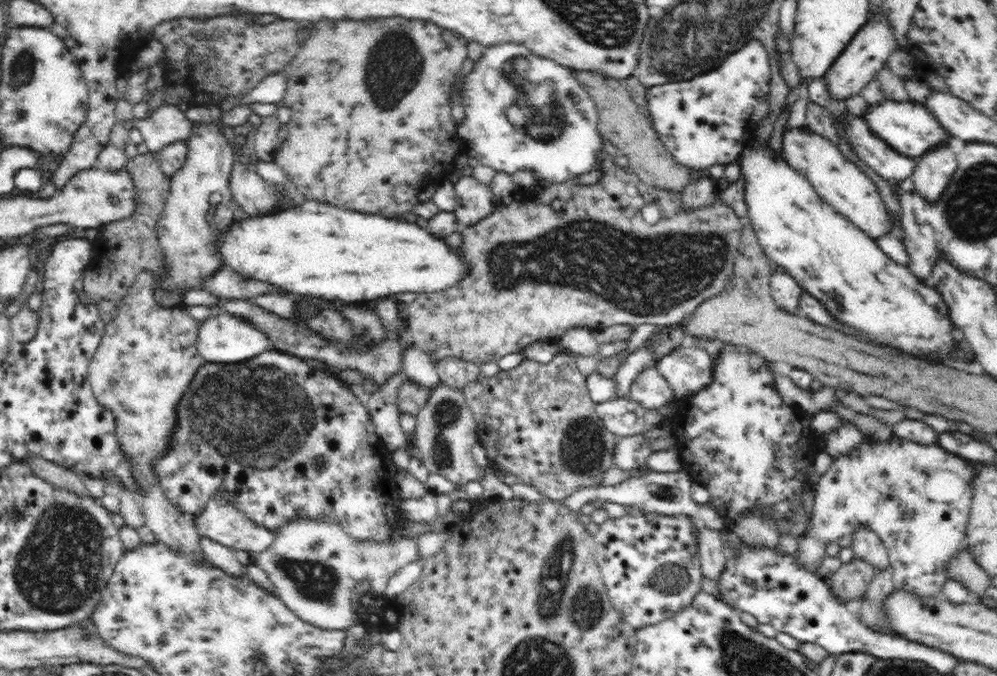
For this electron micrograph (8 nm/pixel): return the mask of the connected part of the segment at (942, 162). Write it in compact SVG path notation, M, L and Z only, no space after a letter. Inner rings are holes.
M940 144L916 159L912 172L915 190L928 202L936 202L946 190L950 178L957 168L957 155L946 144Z

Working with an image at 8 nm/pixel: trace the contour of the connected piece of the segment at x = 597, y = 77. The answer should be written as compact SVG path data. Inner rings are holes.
M574 72L574 78L582 84L598 109L599 133L609 140L628 158L628 169L638 175L647 185L681 193L690 179L690 169L678 163L667 152L652 124L645 118L641 108L634 102L629 89L622 81L604 76L599 72Z

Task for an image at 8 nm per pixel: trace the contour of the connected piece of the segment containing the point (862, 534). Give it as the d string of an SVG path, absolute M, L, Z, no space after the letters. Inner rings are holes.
M867 526L856 528L852 534L851 549L855 558L869 562L876 571L884 570L889 566L889 554L880 537Z

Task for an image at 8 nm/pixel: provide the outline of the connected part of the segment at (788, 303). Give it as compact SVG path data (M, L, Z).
M771 270L769 285L773 301L782 310L791 314L801 315L800 298L802 298L803 288L797 284L791 274L785 270Z

